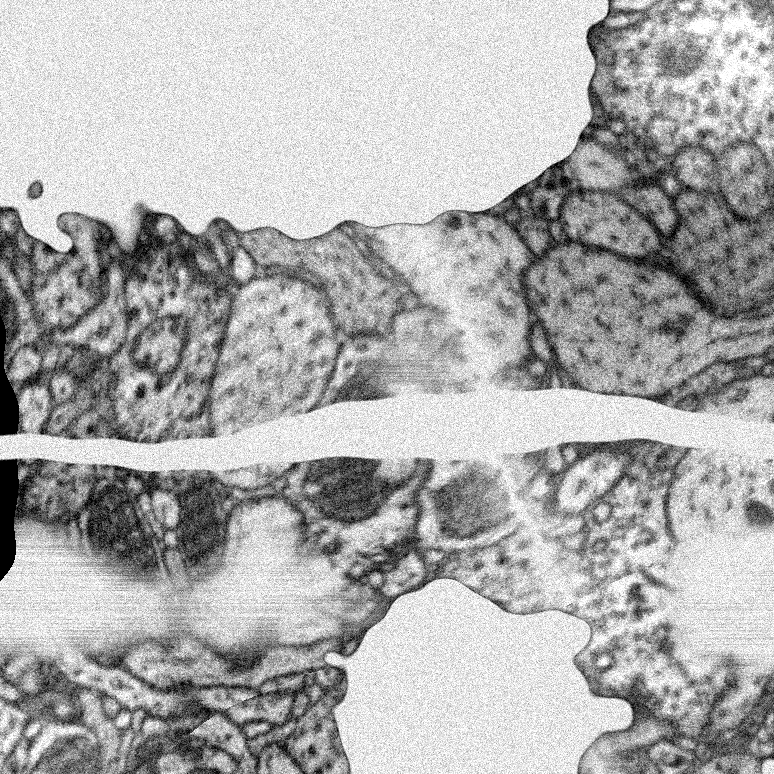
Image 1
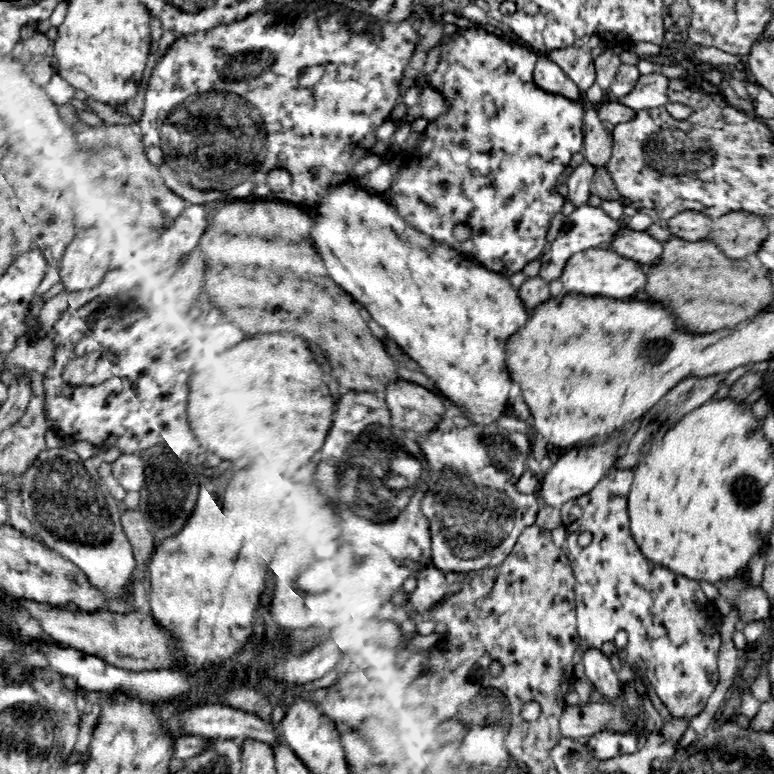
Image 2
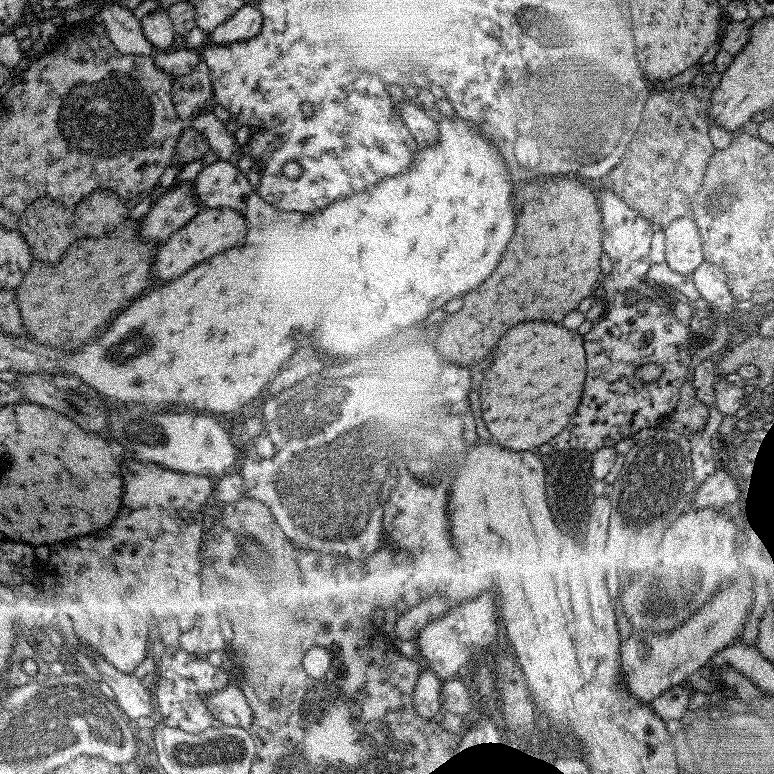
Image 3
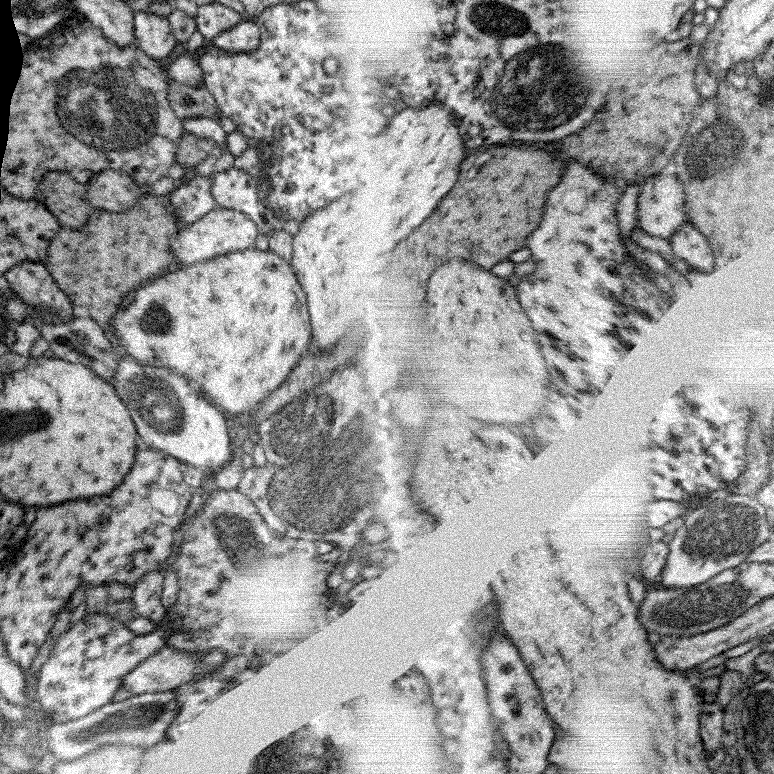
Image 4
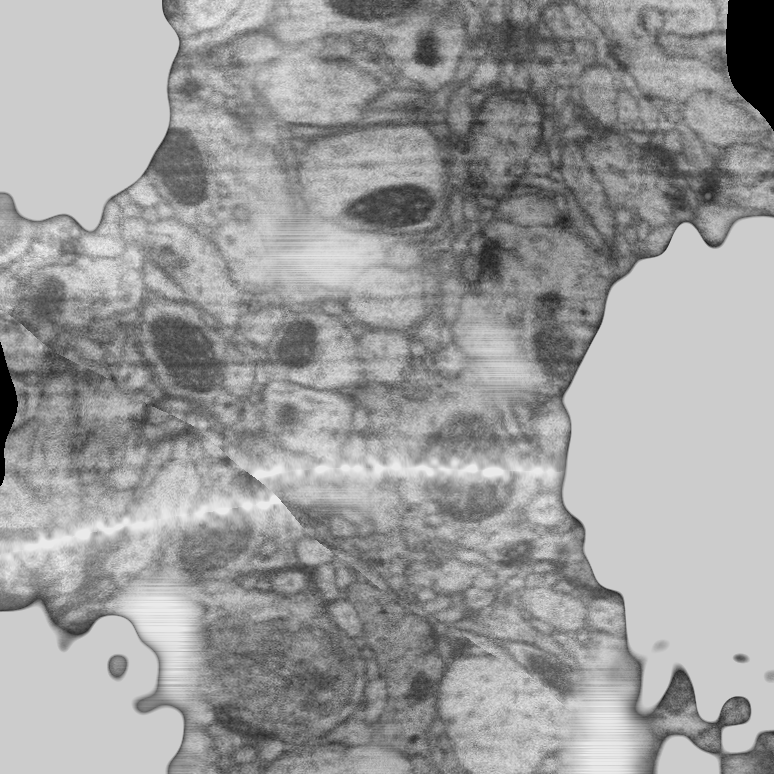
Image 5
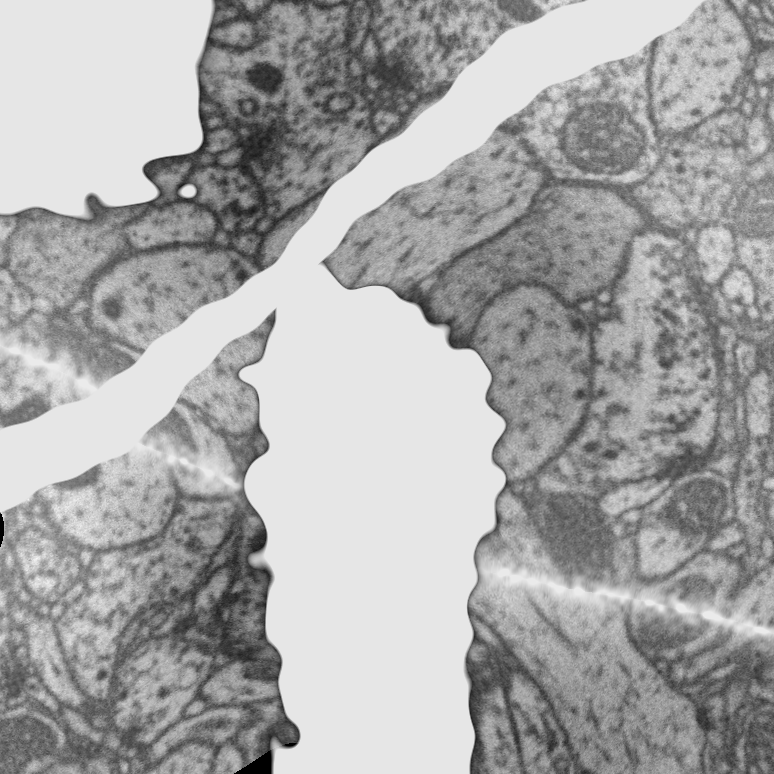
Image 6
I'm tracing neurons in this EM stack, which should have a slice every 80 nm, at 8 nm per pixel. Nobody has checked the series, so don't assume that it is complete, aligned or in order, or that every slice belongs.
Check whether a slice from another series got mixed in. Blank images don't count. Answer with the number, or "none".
5

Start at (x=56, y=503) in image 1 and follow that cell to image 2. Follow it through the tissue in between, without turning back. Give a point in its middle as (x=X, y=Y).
(x=17, y=445)

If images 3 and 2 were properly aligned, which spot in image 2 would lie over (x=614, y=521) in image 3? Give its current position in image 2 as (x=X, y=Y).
(x=115, y=529)

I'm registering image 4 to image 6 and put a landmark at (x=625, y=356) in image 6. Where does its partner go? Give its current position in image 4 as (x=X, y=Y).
(x=560, y=312)

